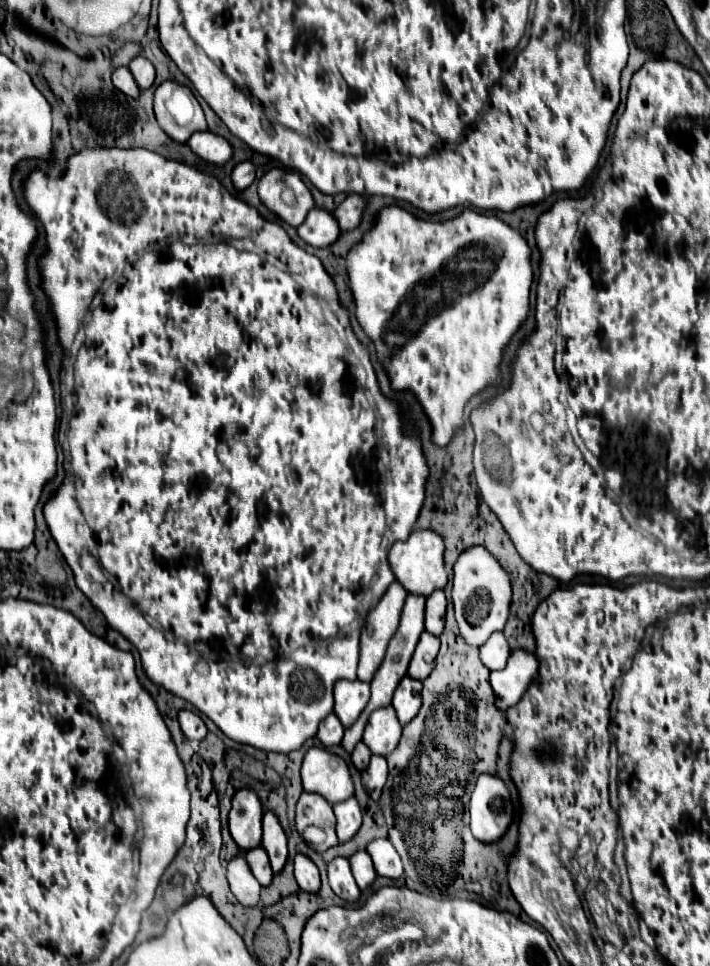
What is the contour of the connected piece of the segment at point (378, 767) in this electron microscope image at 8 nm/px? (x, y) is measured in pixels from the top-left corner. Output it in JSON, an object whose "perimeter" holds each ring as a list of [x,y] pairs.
{"perimeter":[[[371,756],[371,762],[369,762],[367,770],[361,774],[361,782],[363,782],[369,798],[377,802],[385,782],[387,782],[387,762],[385,762],[385,758]]]}

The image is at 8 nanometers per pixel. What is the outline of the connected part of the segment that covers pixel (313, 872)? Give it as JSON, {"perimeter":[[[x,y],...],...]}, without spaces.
{"perimeter":[[[303,854],[295,856],[295,880],[303,892],[317,894],[321,888],[317,866]]]}

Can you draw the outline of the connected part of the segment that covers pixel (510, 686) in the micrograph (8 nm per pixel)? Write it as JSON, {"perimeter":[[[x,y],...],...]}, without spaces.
{"perimeter":[[[517,650],[517,654],[511,654],[507,660],[507,666],[499,672],[491,672],[489,684],[495,694],[495,706],[499,710],[507,710],[515,706],[523,692],[525,686],[535,678],[537,674],[537,658],[531,652]]]}

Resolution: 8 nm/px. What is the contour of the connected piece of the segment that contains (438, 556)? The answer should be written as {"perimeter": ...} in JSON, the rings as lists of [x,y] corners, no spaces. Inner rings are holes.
{"perimeter":[[[415,530],[405,542],[395,542],[393,548],[389,550],[389,566],[395,574],[395,580],[411,594],[421,594],[429,596],[435,590],[445,588],[447,584],[447,572],[445,572],[445,562],[443,562],[443,542],[433,534],[431,530]]]}

